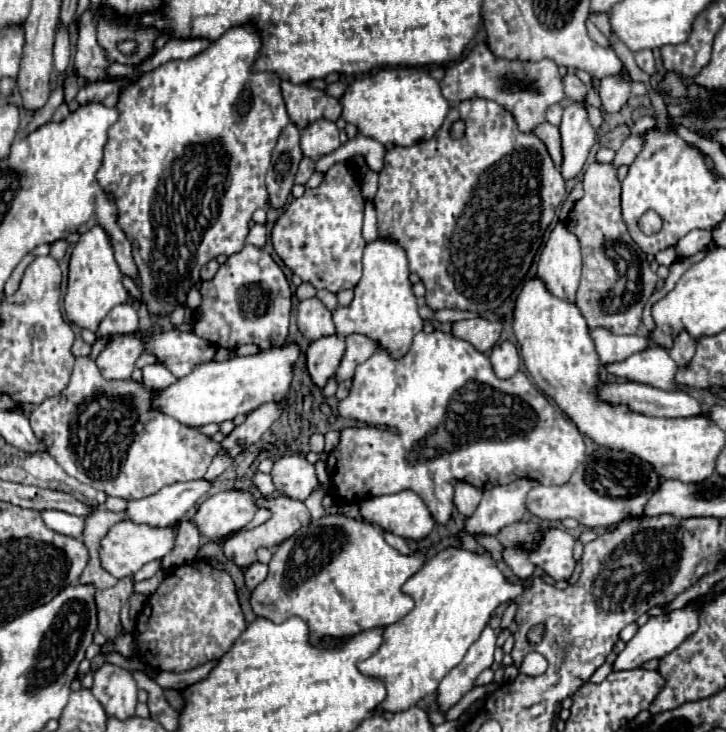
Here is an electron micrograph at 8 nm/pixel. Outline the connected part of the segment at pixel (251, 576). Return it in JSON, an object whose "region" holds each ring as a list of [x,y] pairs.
{"region":[[[255,562],[253,566],[249,566],[249,568],[245,570],[245,586],[247,586],[249,590],[253,590],[259,582],[265,580],[265,576],[267,576],[267,566],[261,564],[261,562]]]}

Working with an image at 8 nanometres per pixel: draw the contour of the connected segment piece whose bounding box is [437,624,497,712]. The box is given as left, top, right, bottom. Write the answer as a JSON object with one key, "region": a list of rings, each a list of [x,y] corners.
{"region":[[[487,624],[481,632],[479,640],[471,644],[465,658],[441,680],[437,688],[437,704],[441,710],[449,710],[453,704],[461,700],[463,694],[467,694],[473,688],[475,678],[493,664],[493,650],[495,650],[495,630]]]}

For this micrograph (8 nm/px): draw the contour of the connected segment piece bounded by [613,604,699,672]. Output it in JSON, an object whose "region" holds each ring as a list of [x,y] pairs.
{"region":[[[689,604],[681,610],[673,610],[669,614],[661,614],[655,618],[649,618],[639,630],[637,634],[625,644],[623,652],[619,652],[617,660],[613,662],[613,670],[633,670],[639,668],[643,662],[653,660],[653,658],[663,658],[665,654],[673,652],[687,636],[691,636],[695,632],[695,628],[699,626],[699,608],[695,604]]]}

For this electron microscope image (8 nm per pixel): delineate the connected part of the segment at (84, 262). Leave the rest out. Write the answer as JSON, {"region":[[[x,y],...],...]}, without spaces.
{"region":[[[95,226],[89,232],[81,234],[79,242],[71,252],[69,282],[67,282],[67,294],[63,300],[69,322],[81,328],[89,328],[91,332],[97,332],[99,322],[111,312],[113,306],[129,302],[129,292],[123,288],[121,278],[123,274],[113,258],[113,248],[105,230],[101,226]]]}

